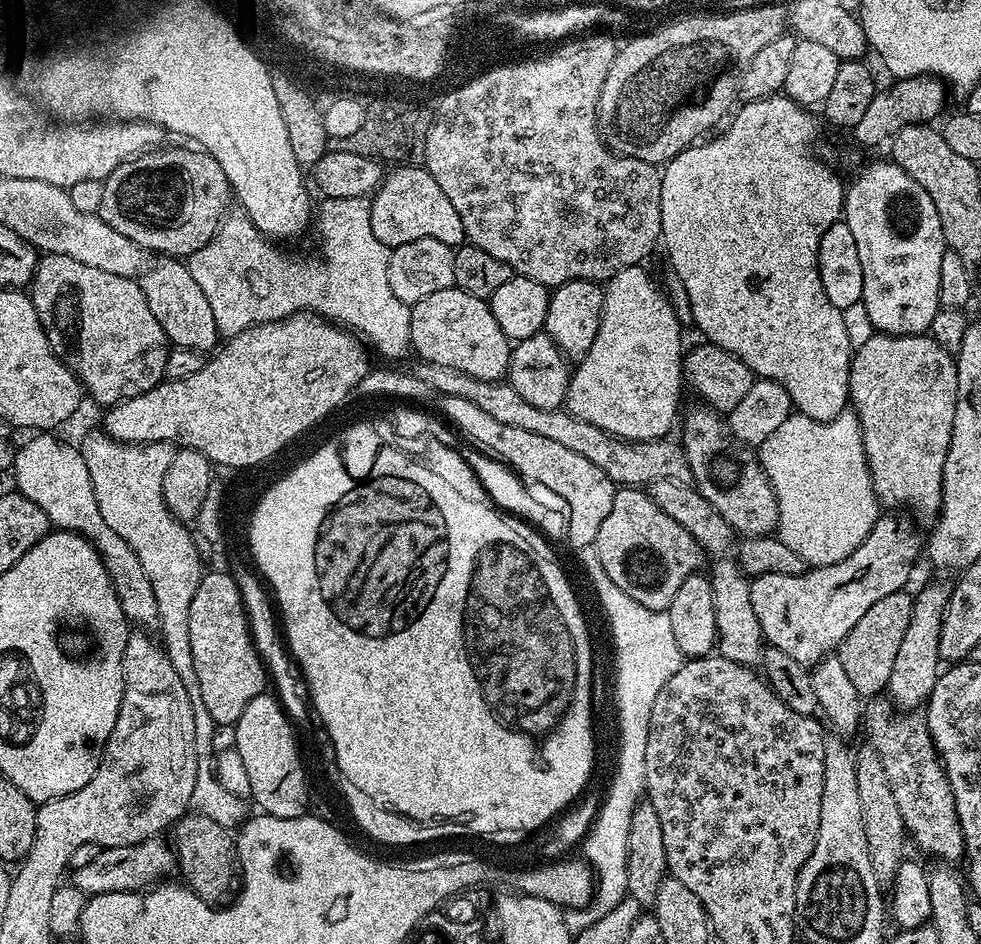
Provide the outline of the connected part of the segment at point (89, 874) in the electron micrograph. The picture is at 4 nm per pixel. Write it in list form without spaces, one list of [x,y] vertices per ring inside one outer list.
[[[152,837],[130,846],[101,849],[98,857],[89,865],[77,868],[71,873],[75,888],[83,895],[98,893],[136,892],[147,889],[155,882],[165,879],[175,869],[175,851],[173,847],[159,837]]]

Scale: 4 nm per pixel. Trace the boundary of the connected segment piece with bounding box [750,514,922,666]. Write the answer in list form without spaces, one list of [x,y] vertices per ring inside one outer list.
[[[904,514],[877,515],[874,526],[866,538],[861,540],[858,550],[842,558],[842,562],[812,566],[798,574],[786,574],[777,570],[751,577],[750,606],[754,606],[754,614],[758,614],[758,626],[764,631],[765,641],[771,647],[782,650],[782,654],[806,666],[815,666],[825,656],[835,653],[842,638],[854,630],[854,625],[862,619],[866,610],[870,610],[870,606],[874,606],[874,602],[886,598],[886,594],[902,592],[909,587],[907,584],[912,576],[912,567],[916,559],[922,556],[922,540],[916,537],[911,523],[913,521]]]

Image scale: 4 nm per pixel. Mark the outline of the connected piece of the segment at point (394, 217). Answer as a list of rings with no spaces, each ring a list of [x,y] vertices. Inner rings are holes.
[[[396,166],[392,169],[381,180],[370,200],[370,226],[374,226],[378,242],[390,250],[417,238],[438,238],[438,242],[453,246],[465,243],[462,218],[458,218],[458,210],[454,210],[450,198],[442,194],[428,169],[423,166]]]

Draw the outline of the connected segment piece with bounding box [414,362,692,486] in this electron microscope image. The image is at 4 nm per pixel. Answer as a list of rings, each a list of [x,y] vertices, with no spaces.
[[[427,362],[417,363],[415,376],[430,386],[433,393],[441,397],[453,396],[466,398],[466,402],[474,402],[485,414],[490,414],[497,422],[506,426],[518,426],[518,430],[530,430],[530,434],[539,434],[542,438],[551,438],[554,442],[562,442],[569,450],[582,454],[582,458],[590,458],[598,470],[605,472],[617,486],[647,486],[655,480],[691,481],[690,466],[686,462],[686,454],[679,443],[672,438],[663,440],[637,440],[629,442],[619,440],[606,430],[598,430],[598,426],[590,426],[590,422],[582,422],[573,412],[563,407],[554,410],[542,410],[538,406],[530,406],[518,390],[507,382],[483,380],[462,374],[452,366],[438,366]]]

